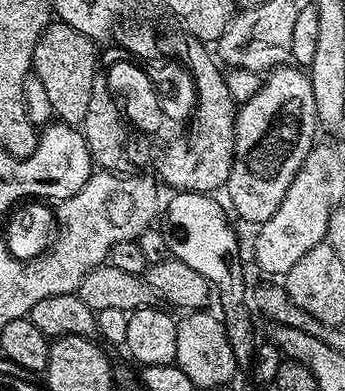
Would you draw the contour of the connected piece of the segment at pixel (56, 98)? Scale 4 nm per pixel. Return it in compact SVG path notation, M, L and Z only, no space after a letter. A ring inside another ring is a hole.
M52 23L37 39L37 45L31 56L33 73L42 82L54 116L60 122L76 127L82 126L85 111L89 111L89 99L93 95L93 83L97 80L95 68L99 61L95 58L96 42L81 35L73 27L62 23Z

